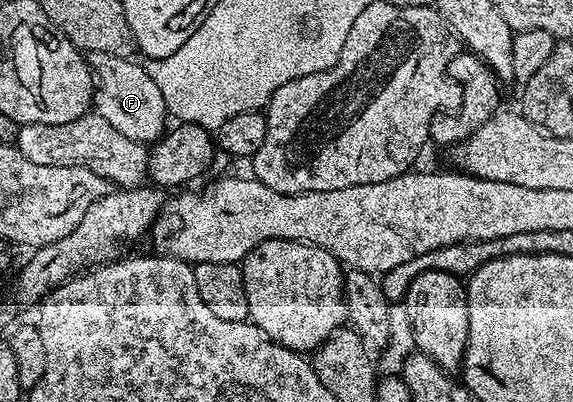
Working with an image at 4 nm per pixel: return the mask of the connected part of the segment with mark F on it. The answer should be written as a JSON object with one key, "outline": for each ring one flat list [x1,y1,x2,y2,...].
{"outline":[[88,53,89,68,93,72,92,107,96,115,107,118,119,134,131,138,137,144,152,145,154,140,161,139,167,131,167,113,163,94,159,94,159,86,147,74,144,63,128,56,116,56,115,54]]}

